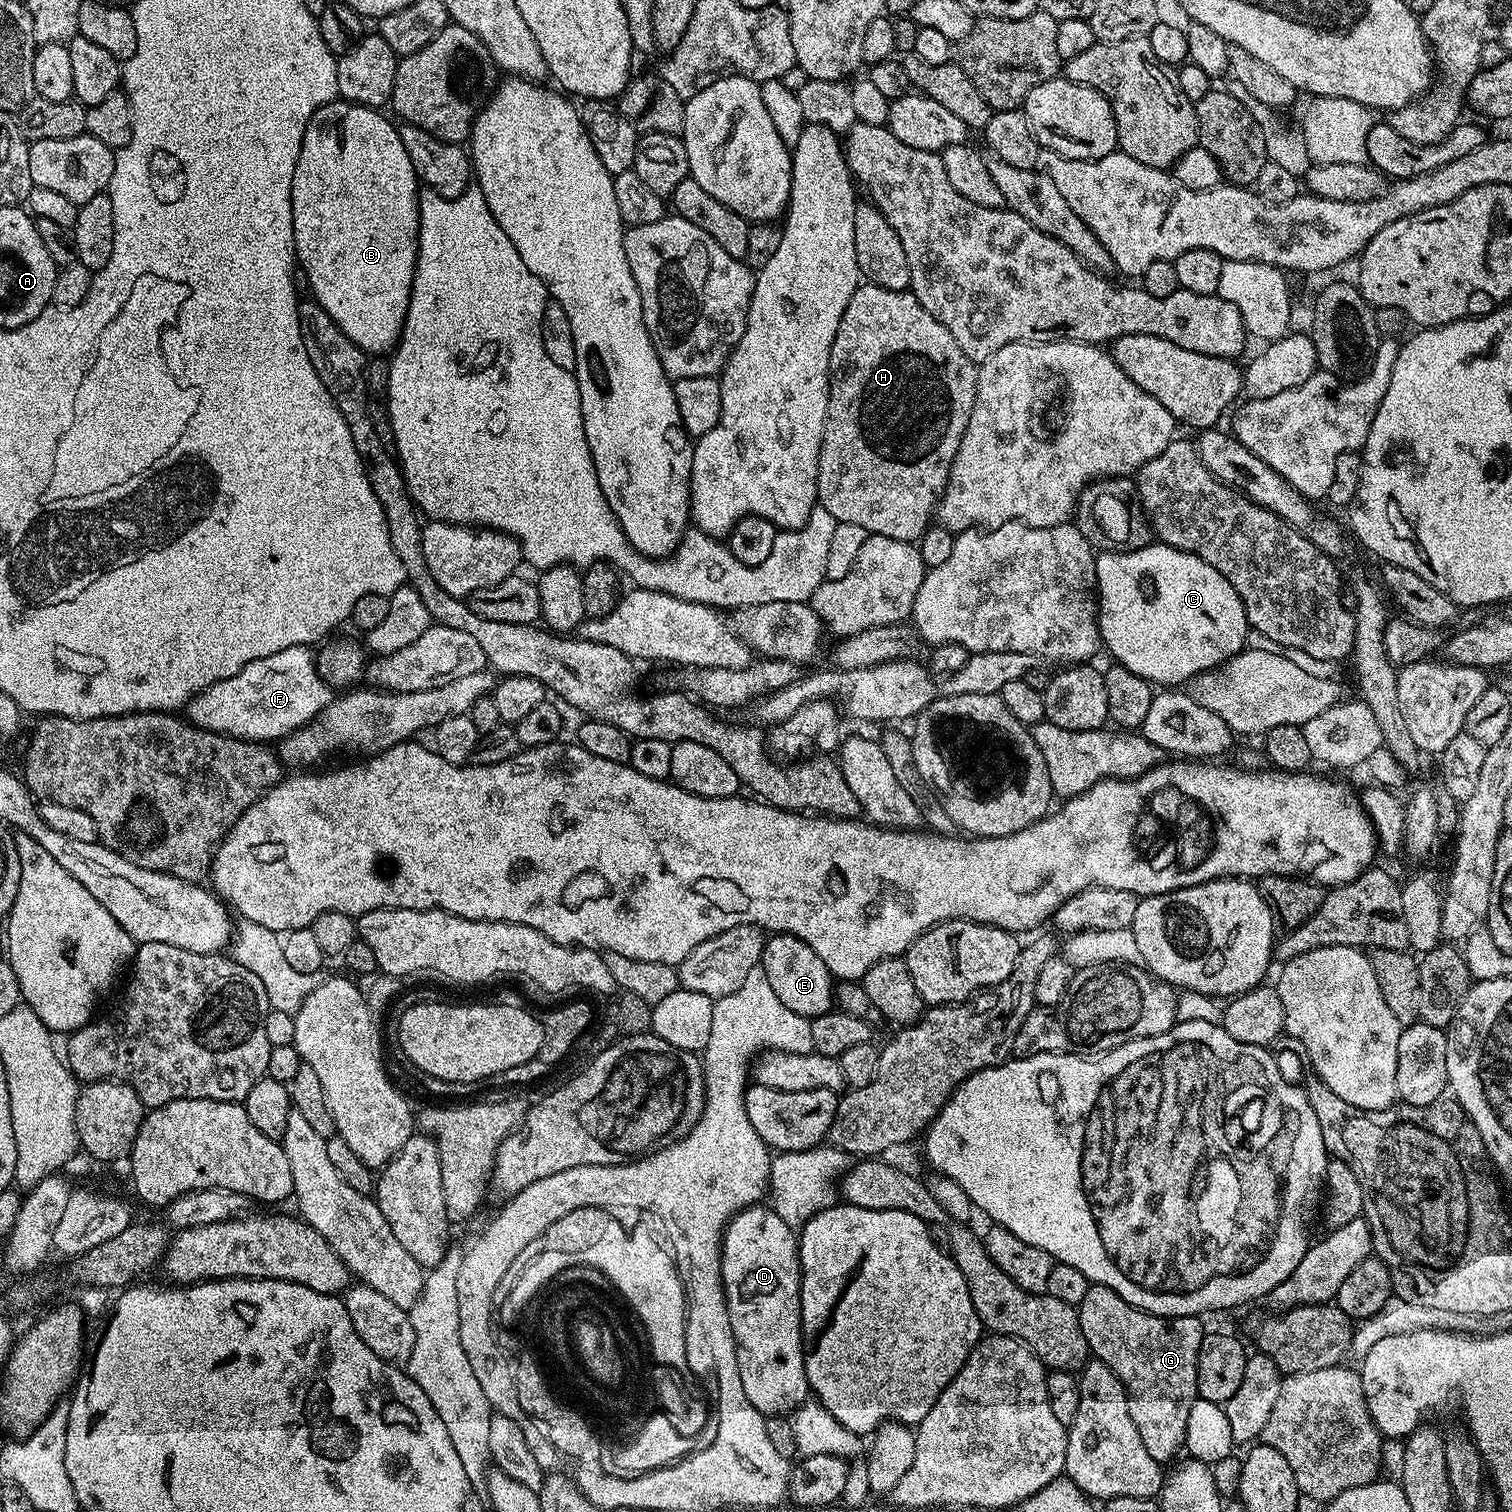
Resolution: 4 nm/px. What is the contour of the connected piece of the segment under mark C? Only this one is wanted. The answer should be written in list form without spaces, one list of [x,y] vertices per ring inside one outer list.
[[[1159,542],[1150,543],[1145,548],[1139,548],[1133,552],[1100,552],[1096,558],[1096,590],[1098,593],[1100,638],[1103,647],[1106,649],[1106,652],[1108,648],[1109,654],[1113,656],[1111,659],[1115,663],[1121,664],[1122,667],[1134,674],[1138,674],[1153,686],[1187,685],[1193,676],[1202,672],[1209,672],[1211,668],[1219,668],[1231,656],[1236,656],[1240,652],[1245,651],[1250,625],[1246,618],[1246,610],[1244,609],[1242,598],[1238,598],[1234,586],[1230,586],[1230,582],[1226,582],[1226,578],[1222,574],[1218,574],[1218,570],[1214,570],[1214,566],[1210,566],[1210,562],[1198,558],[1192,552],[1183,552],[1177,548],[1170,547],[1168,544]]]

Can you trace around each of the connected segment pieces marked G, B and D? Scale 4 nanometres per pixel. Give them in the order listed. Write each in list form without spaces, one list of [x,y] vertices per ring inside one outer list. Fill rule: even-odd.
[[[1092,1284],[1086,1290],[1086,1298],[1082,1298],[1078,1311],[1089,1353],[1110,1366],[1110,1370],[1114,1370],[1122,1382],[1124,1392],[1128,1395],[1130,1418],[1134,1418],[1134,1426],[1138,1426],[1138,1434],[1142,1434],[1142,1443],[1150,1453],[1150,1458],[1154,1458],[1161,1466],[1167,1465],[1167,1460],[1175,1461],[1184,1448],[1190,1406],[1194,1406],[1198,1398],[1198,1350],[1206,1335],[1206,1328],[1200,1325],[1201,1317],[1156,1316],[1152,1312],[1143,1312],[1101,1284]]]
[[[337,98],[330,104],[323,104],[310,118],[306,126],[306,134],[302,138],[302,150],[298,154],[298,166],[294,166],[294,182],[292,183],[292,225],[294,226],[294,246],[296,258],[304,276],[308,279],[311,295],[334,318],[334,322],[365,354],[388,354],[400,342],[404,329],[404,319],[408,313],[408,303],[412,297],[412,279],[416,269],[416,250],[420,235],[420,192],[418,177],[410,162],[410,154],[406,146],[402,146],[399,127],[384,117],[383,111],[368,108],[364,104],[349,104],[343,98]]]
[[[753,1206],[743,1208],[737,1216],[733,1216],[724,1229],[724,1242],[720,1245],[720,1273],[724,1283],[724,1297],[730,1314],[730,1326],[732,1336],[736,1340],[736,1361],[738,1362],[738,1374],[742,1374],[742,1386],[746,1389],[746,1396],[750,1402],[763,1412],[765,1417],[782,1416],[795,1413],[796,1409],[809,1399],[810,1389],[806,1378],[806,1366],[804,1365],[804,1330],[800,1327],[800,1245],[797,1233],[778,1213],[773,1212],[768,1206]]]

